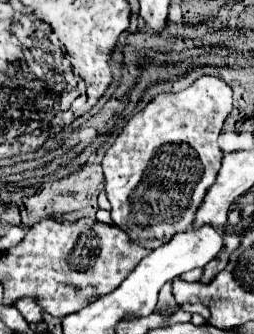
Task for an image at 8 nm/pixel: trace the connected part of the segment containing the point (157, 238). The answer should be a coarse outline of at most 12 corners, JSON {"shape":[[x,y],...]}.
{"shape":[[231,87],[159,93],[103,157],[111,219],[157,249],[221,167]]}

